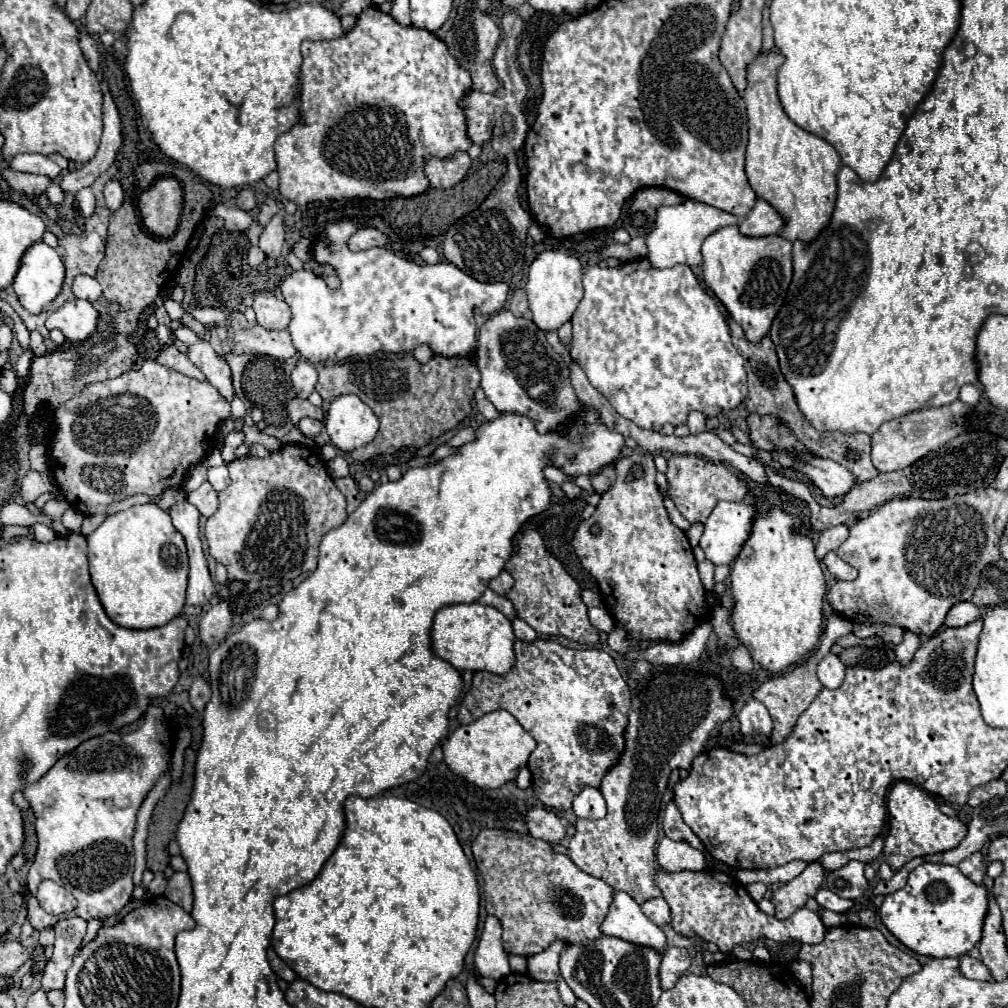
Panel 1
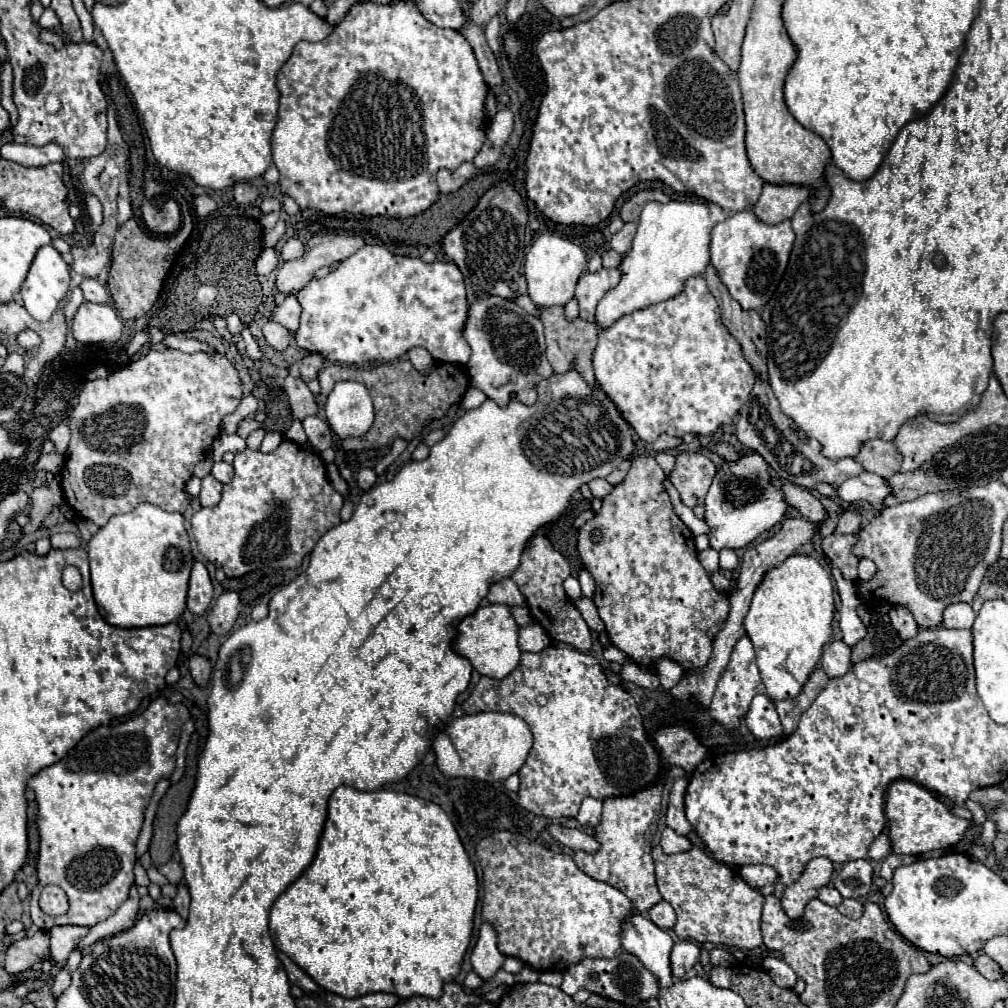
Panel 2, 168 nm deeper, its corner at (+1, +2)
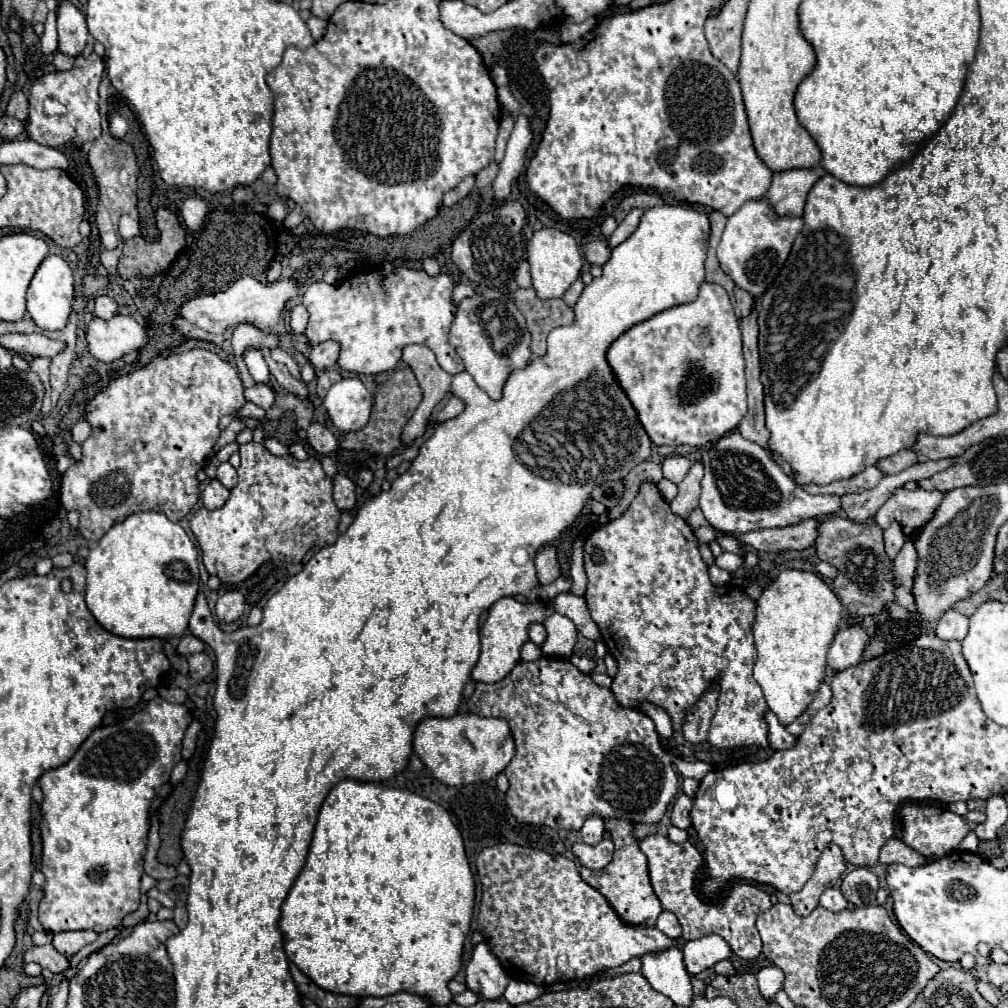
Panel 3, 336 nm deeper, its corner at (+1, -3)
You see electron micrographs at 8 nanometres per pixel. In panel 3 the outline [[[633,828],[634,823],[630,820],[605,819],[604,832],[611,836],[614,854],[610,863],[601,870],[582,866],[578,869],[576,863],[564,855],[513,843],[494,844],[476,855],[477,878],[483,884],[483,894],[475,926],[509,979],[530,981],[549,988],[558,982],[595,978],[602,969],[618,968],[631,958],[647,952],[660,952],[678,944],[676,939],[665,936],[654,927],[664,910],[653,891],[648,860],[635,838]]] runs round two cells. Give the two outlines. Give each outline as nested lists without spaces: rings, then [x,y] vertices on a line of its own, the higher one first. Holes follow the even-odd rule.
[[[607,818],[604,821],[604,832],[611,836],[614,844],[614,854],[612,860],[601,870],[591,870],[590,868],[580,867],[580,875],[589,886],[599,890],[606,900],[611,904],[615,912],[631,924],[643,924],[654,927],[657,918],[663,907],[659,898],[653,891],[653,885],[649,879],[648,860],[643,855],[639,846],[639,841],[633,833],[634,823],[630,820]]]
[[[500,843],[484,848],[476,859],[477,878],[483,884],[483,894],[475,926],[509,979],[530,981],[549,988],[558,982],[595,978],[602,969],[618,968],[631,958],[647,952],[660,952],[678,944],[676,939],[665,936],[656,927],[625,922],[605,896],[581,878],[576,863],[564,855]]]

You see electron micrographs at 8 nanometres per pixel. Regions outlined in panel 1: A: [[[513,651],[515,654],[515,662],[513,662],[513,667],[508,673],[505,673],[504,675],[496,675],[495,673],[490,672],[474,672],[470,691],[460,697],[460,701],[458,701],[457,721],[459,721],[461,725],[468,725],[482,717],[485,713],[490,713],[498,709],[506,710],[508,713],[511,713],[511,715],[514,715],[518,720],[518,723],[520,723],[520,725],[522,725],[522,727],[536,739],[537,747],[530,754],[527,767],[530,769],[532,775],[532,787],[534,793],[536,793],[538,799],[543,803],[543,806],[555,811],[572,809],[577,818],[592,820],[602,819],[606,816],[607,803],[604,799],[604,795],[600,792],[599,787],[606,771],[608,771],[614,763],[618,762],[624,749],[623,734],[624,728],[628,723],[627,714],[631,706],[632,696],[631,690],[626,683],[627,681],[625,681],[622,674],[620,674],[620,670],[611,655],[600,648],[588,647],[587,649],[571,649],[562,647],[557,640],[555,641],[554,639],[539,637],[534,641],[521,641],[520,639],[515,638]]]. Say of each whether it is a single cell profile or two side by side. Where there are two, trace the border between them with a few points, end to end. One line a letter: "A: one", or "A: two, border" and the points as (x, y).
A: two, border (598, 788), (586, 784), (573, 797), (571, 808)

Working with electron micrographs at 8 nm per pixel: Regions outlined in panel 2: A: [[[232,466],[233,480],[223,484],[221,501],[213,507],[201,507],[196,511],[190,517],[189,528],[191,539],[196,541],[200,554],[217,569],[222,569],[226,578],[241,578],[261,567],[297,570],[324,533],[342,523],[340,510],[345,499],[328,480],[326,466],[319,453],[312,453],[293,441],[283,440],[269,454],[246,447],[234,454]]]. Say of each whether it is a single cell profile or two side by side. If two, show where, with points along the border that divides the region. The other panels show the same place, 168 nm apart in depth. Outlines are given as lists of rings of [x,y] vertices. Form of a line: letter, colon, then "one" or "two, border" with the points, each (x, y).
A: one

